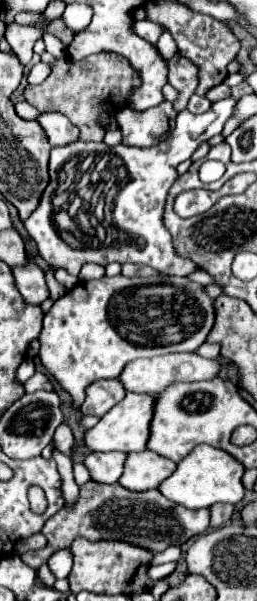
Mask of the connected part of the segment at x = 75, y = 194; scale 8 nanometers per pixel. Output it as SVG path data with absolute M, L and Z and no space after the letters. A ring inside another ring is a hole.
M224 98L212 104L206 114L192 114L182 110L176 120L176 128L170 134L170 140L154 146L154 148L130 148L118 144L116 148L106 146L104 142L70 142L64 146L56 146L50 152L48 174L50 182L40 198L38 208L24 220L24 228L32 236L38 246L38 254L52 266L62 266L70 274L78 274L82 264L110 264L110 262L134 262L156 268L162 274L170 276L188 276L198 270L198 266L190 260L182 260L176 256L170 234L162 224L164 202L170 184L178 178L176 166L192 156L192 152L212 136L220 134L226 120L234 110L236 100ZM88 186L96 186L96 192L88 192ZM92 194L96 194L98 204L98 234L96 226L90 218ZM64 200L62 206L54 202ZM72 200L80 200L80 212L72 218L72 230L62 230L56 216L60 212L68 212ZM80 214L86 218L82 224Z

